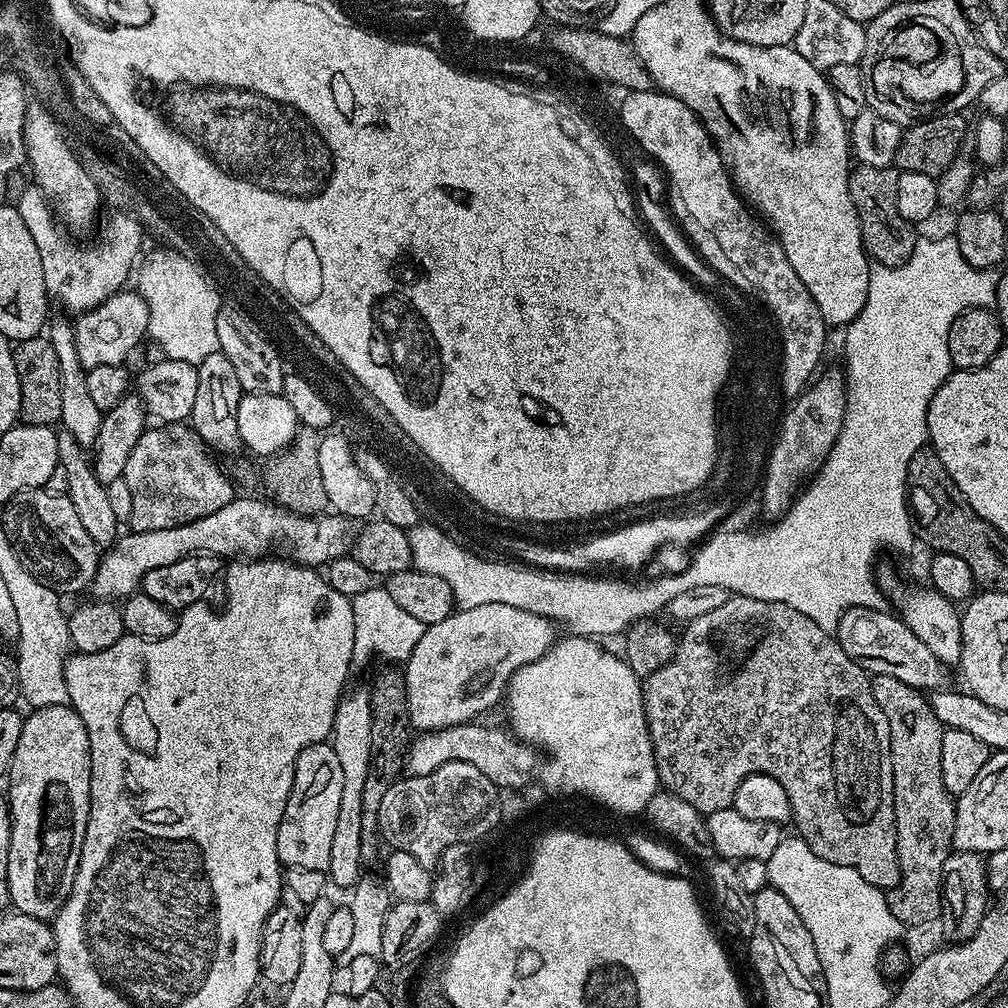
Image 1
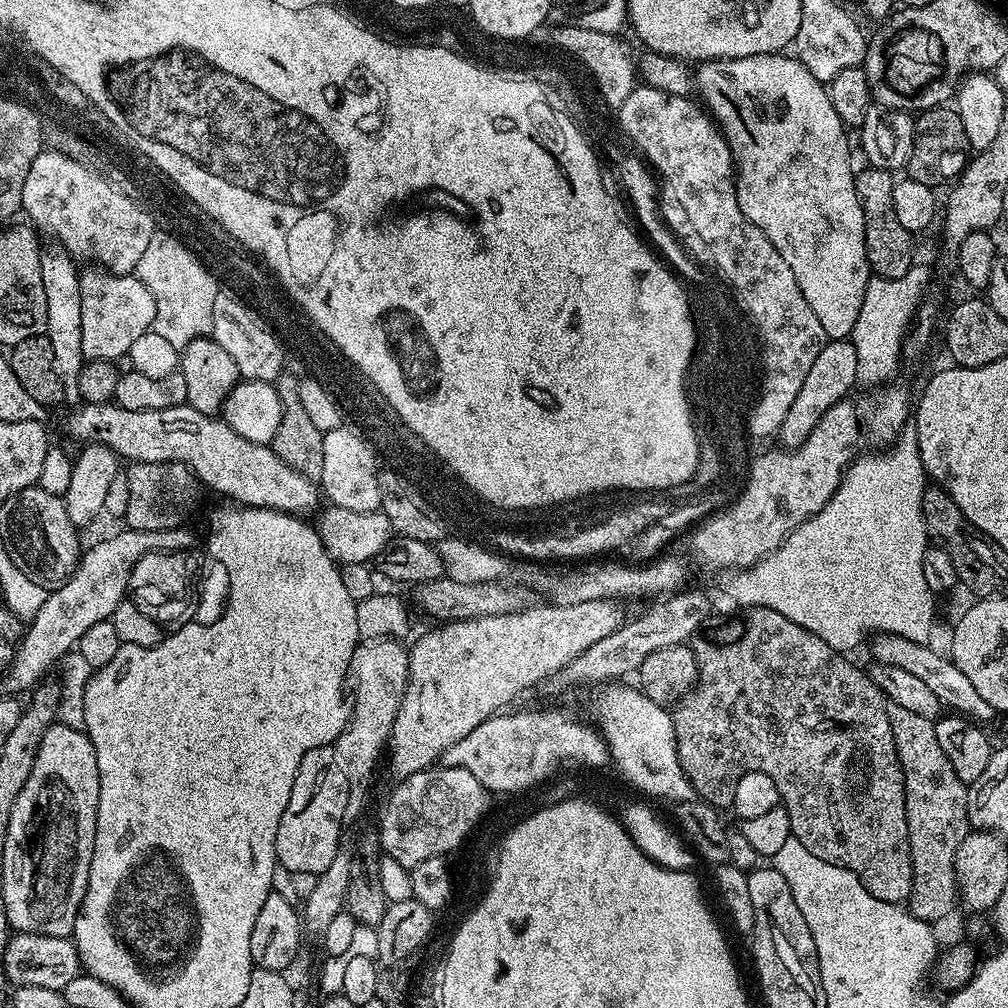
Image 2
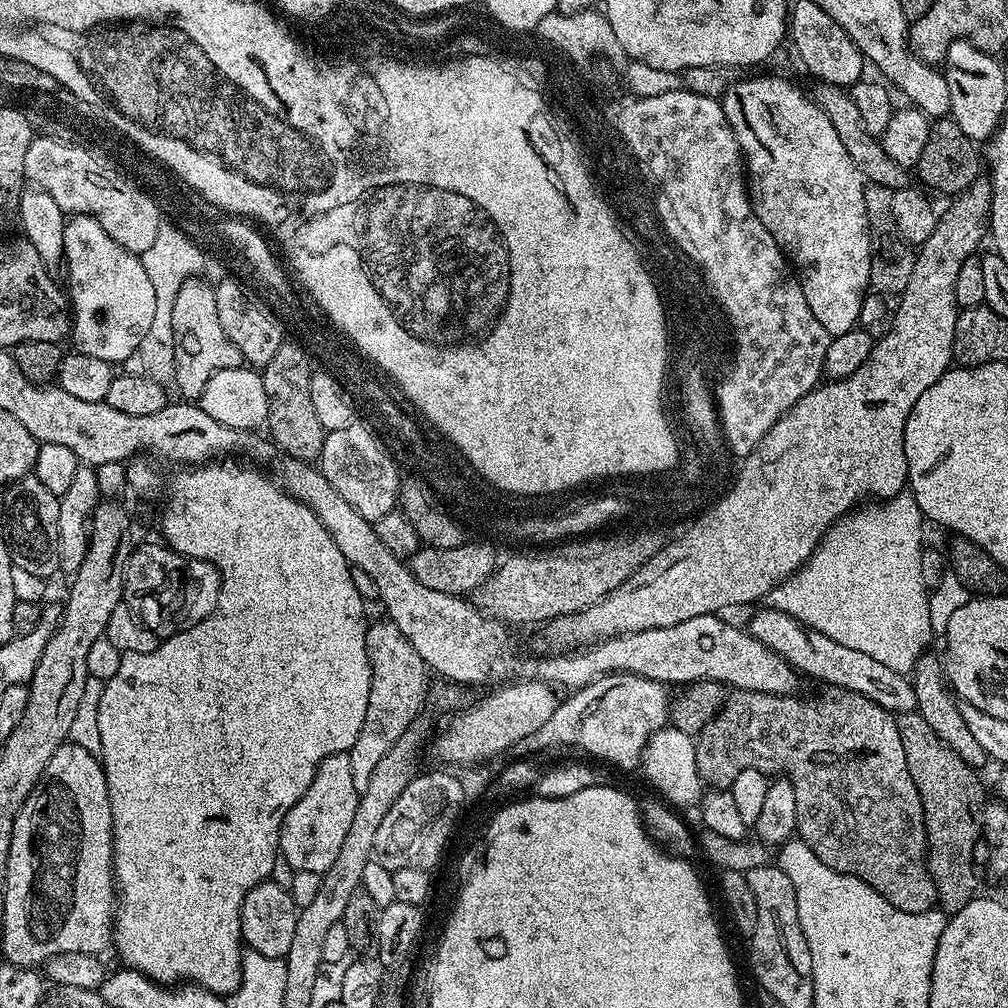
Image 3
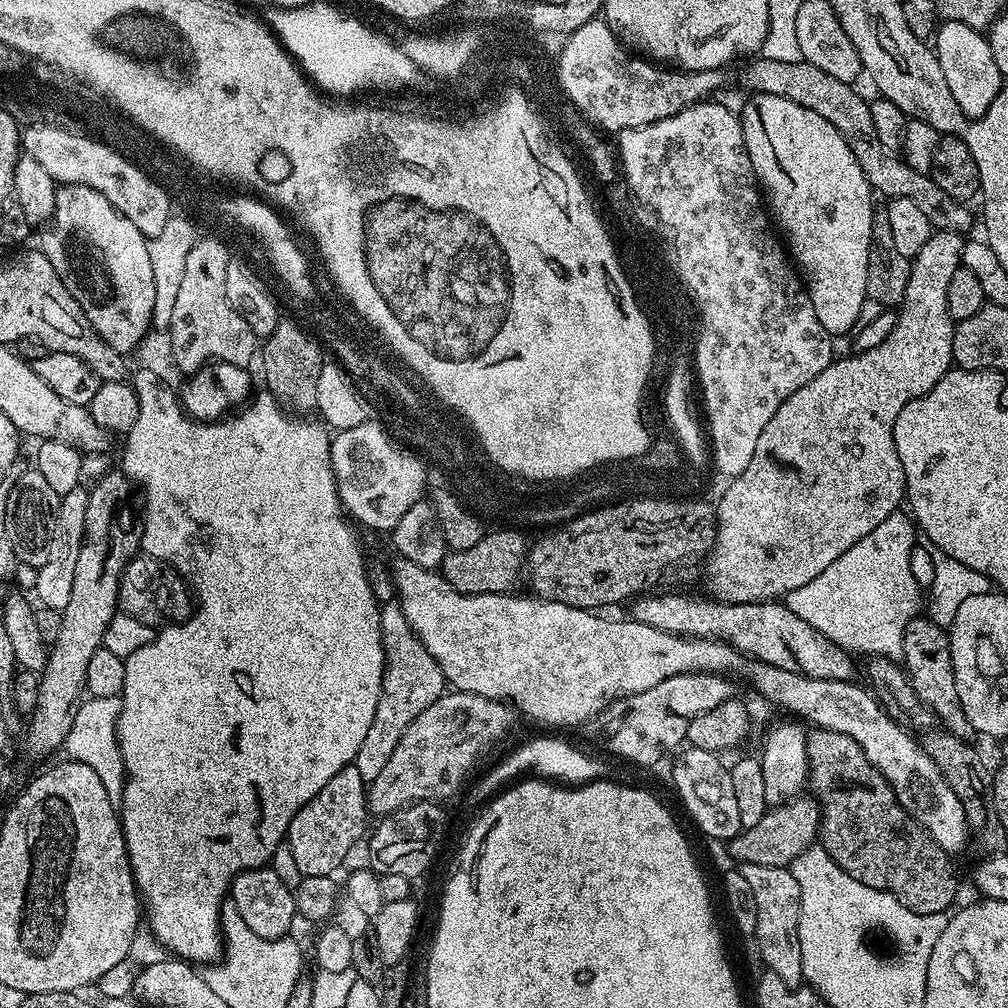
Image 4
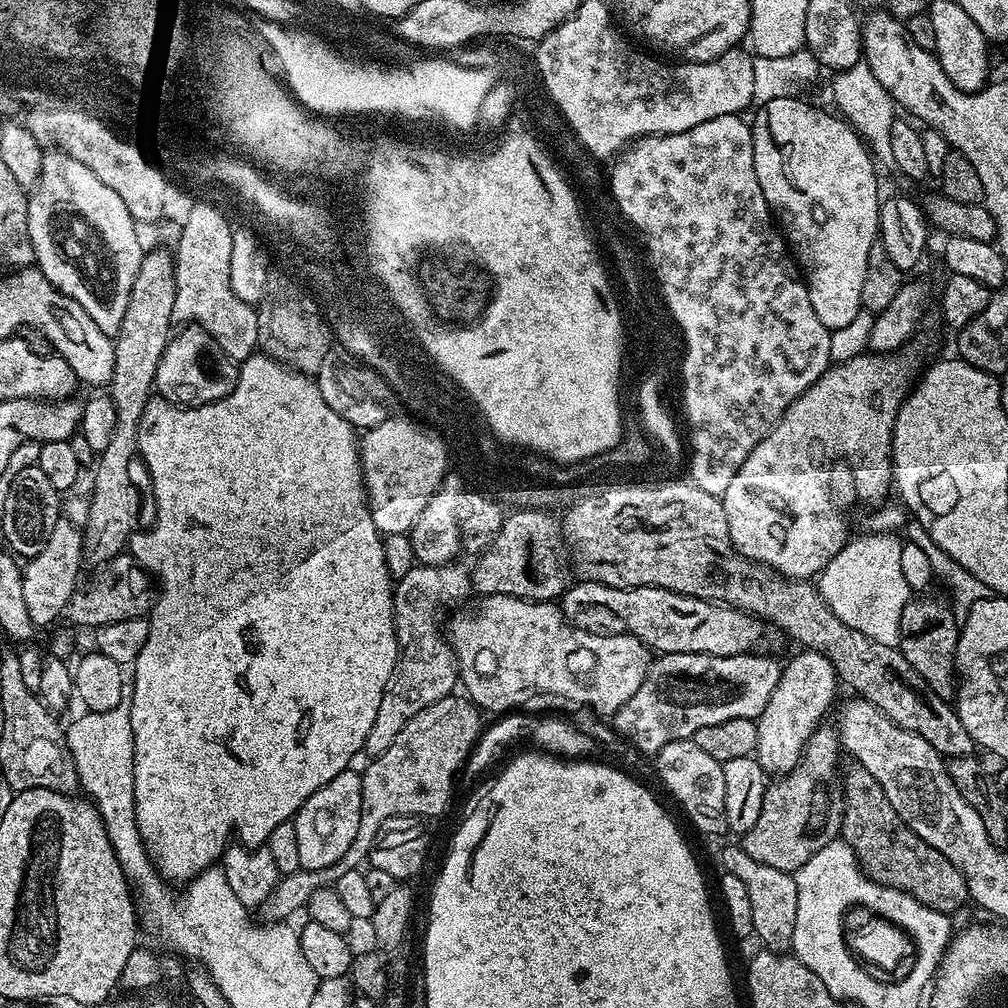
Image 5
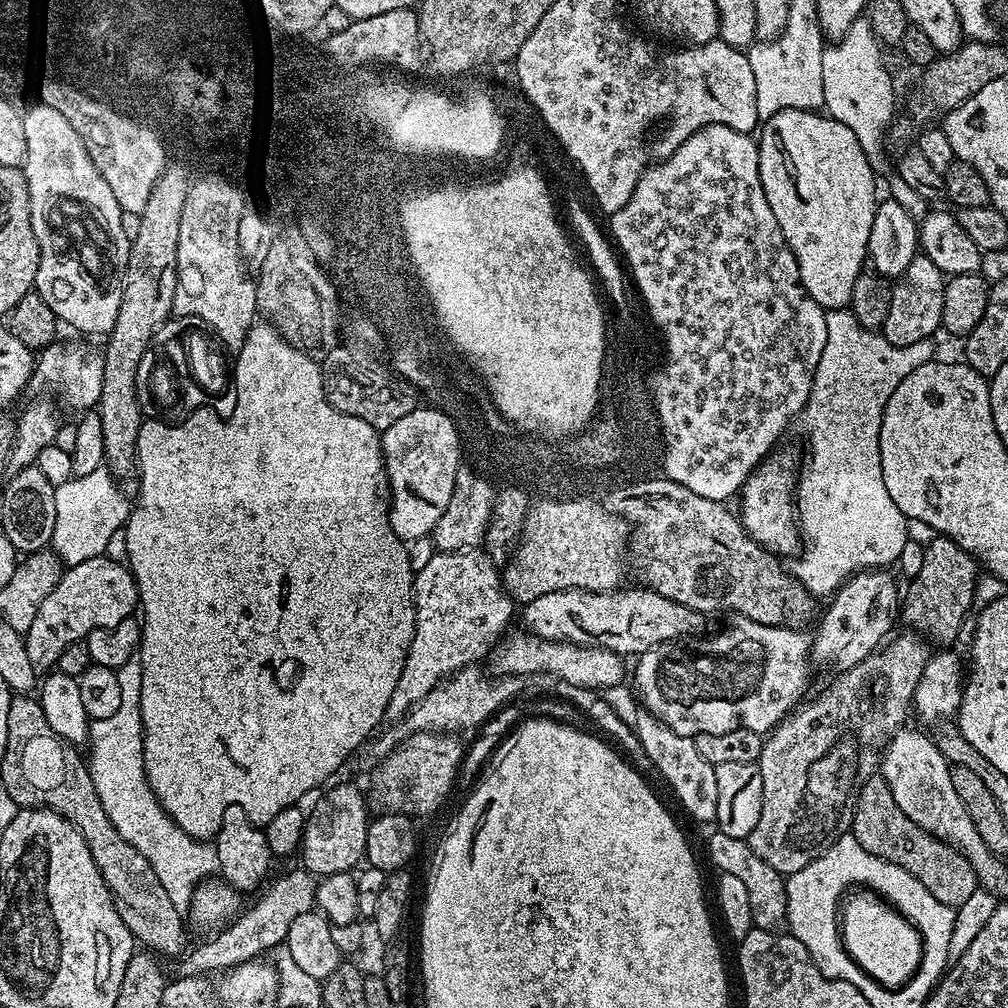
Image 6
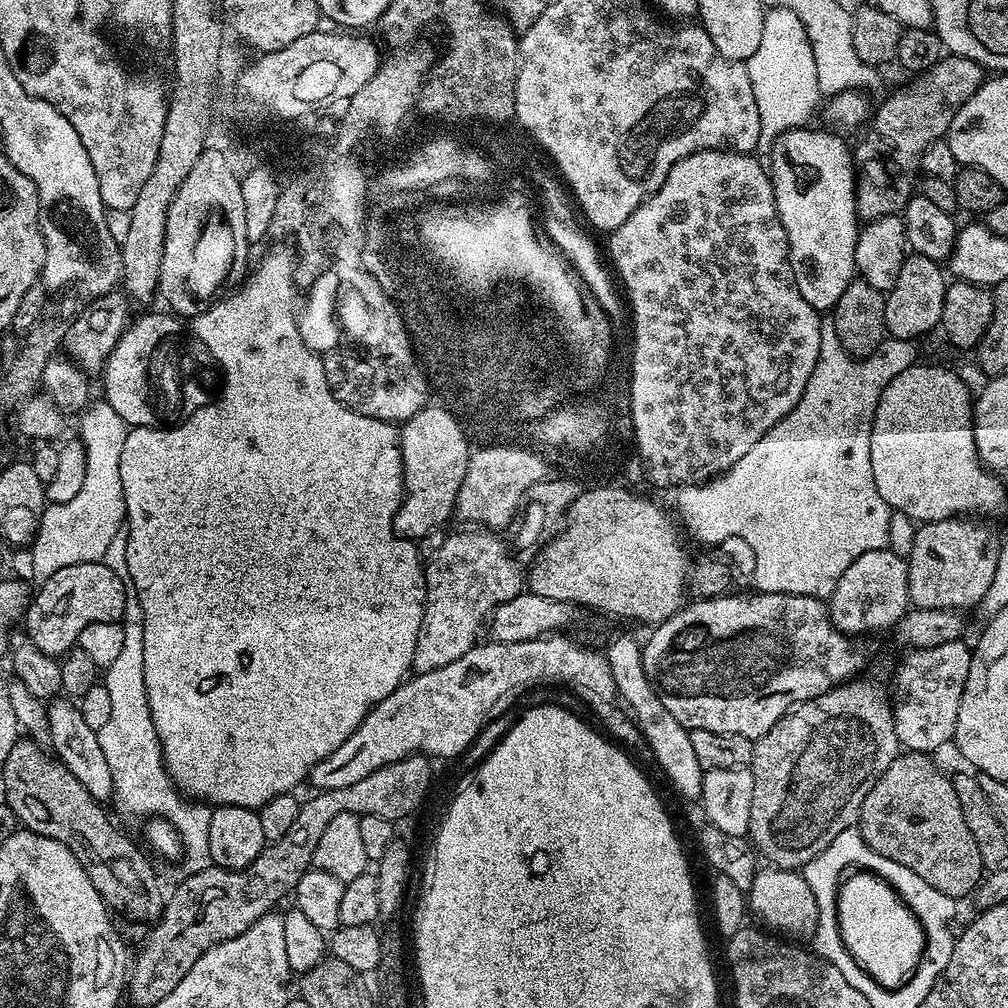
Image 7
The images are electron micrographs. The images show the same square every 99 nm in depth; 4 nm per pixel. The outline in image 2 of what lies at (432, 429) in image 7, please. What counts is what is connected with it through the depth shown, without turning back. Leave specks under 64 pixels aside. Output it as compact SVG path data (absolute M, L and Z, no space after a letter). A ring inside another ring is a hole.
M341 426L324 433L322 474L318 484L329 505L355 512L377 511L382 498L381 471L376 449L355 427ZM376 460L378 465L376 465Z

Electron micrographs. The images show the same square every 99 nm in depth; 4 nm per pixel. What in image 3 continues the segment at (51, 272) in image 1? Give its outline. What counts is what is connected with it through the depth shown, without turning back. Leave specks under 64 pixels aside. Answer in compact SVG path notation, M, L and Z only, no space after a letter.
M40 134L30 142L30 150L26 150L24 179L29 185L48 192L65 214L94 216L110 238L117 240L128 252L142 254L158 236L156 209L140 192L133 191L131 179L125 178L115 167L107 168L99 158L83 143L73 144Z

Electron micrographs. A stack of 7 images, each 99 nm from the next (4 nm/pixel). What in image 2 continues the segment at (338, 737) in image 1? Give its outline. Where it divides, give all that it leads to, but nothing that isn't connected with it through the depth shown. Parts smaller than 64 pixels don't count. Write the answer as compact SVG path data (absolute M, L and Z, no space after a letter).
M365 636L357 644L354 654L350 658L348 675L351 683L356 683L356 689L350 692L350 719L346 730L337 738L334 745L338 754L338 762L342 771L348 779L348 801L346 802L346 814L344 815L345 825L352 826L352 823L360 816L364 803L368 800L368 787L372 784L372 775L376 772L376 763L381 763L386 752L388 738L392 734L394 718L398 718L398 710L402 706L402 698L406 694L408 685L408 653L407 647L399 639L391 637Z

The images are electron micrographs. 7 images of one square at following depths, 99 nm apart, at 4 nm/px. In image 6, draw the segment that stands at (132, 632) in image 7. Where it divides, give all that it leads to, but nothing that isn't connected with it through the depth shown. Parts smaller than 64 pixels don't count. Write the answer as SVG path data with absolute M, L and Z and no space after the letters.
M139 655L132 656L126 666L116 669L116 677L122 686L122 706L118 706L117 712L110 714L110 718L93 720L88 725L88 739L86 741L86 761L90 778L94 782L94 790L97 792L102 809L114 830L130 844L134 846L146 858L158 881L170 896L170 901L178 909L187 909L192 903L192 892L206 879L215 877L220 871L218 866L218 854L216 845L212 842L195 840L188 836L171 818L166 810L160 807L158 798L150 790L148 779L144 773L144 731L142 730L142 718L140 717L140 691L142 690L142 662Z

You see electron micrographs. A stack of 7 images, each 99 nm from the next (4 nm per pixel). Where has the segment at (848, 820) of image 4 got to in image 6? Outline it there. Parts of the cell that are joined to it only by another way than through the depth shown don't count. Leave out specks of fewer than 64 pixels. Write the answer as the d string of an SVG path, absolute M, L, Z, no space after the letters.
M877 774L868 779L860 787L860 793L856 796L856 809L850 835L862 846L862 850L870 850L878 858L890 862L894 866L902 866L938 902L950 906L953 910L960 907L975 894L978 889L978 881L974 874L974 866L952 845L937 836L931 836L922 826L918 826L902 814L898 802L894 802L894 794L890 794L890 786L884 777Z

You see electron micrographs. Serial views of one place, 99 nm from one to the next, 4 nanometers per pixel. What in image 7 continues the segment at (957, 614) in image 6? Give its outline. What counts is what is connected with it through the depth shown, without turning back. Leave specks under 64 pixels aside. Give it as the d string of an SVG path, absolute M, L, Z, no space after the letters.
M951 516L948 520L929 520L921 523L917 527L914 534L914 542L912 549L907 556L908 562L908 599L912 608L925 608L926 610L950 610L951 612L957 610L965 610L964 608L975 609L982 602L982 598L986 594L986 590L990 590L990 586L994 582L994 572L998 570L998 562L1000 561L1000 550L1002 541L996 537L996 532L988 524L983 524L983 519L980 518L961 518L959 516Z

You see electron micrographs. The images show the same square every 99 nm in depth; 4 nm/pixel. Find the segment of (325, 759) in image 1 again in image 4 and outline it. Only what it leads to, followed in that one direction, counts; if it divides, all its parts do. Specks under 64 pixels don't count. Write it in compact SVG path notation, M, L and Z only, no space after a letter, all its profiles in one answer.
M355 766L338 770L298 814L288 827L286 843L290 846L290 854L294 859L301 876L332 876L344 864L344 859L352 852L352 847L363 841L364 827L370 820L368 811L368 793L362 774L358 774Z

